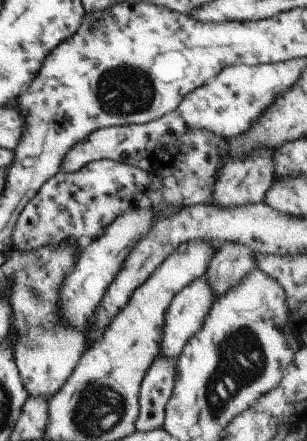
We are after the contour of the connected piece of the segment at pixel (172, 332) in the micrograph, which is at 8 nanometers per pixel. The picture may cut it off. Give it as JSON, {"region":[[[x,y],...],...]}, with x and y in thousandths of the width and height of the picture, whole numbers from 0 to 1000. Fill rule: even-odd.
{"region":[[[668,626],[586,658],[564,673],[537,712],[531,771],[515,807],[580,814],[616,769],[648,753],[700,678]]]}

